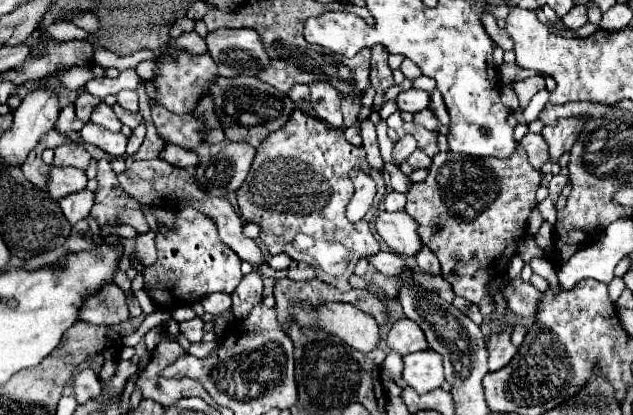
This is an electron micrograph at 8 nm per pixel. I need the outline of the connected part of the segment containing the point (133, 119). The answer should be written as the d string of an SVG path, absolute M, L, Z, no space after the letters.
M115 104L115 106L113 106L113 110L115 110L117 118L119 118L125 126L129 126L131 130L133 130L133 128L137 128L137 124L141 124L141 114L139 114L139 112L137 112L137 114L133 114L133 112L125 112L119 104Z

